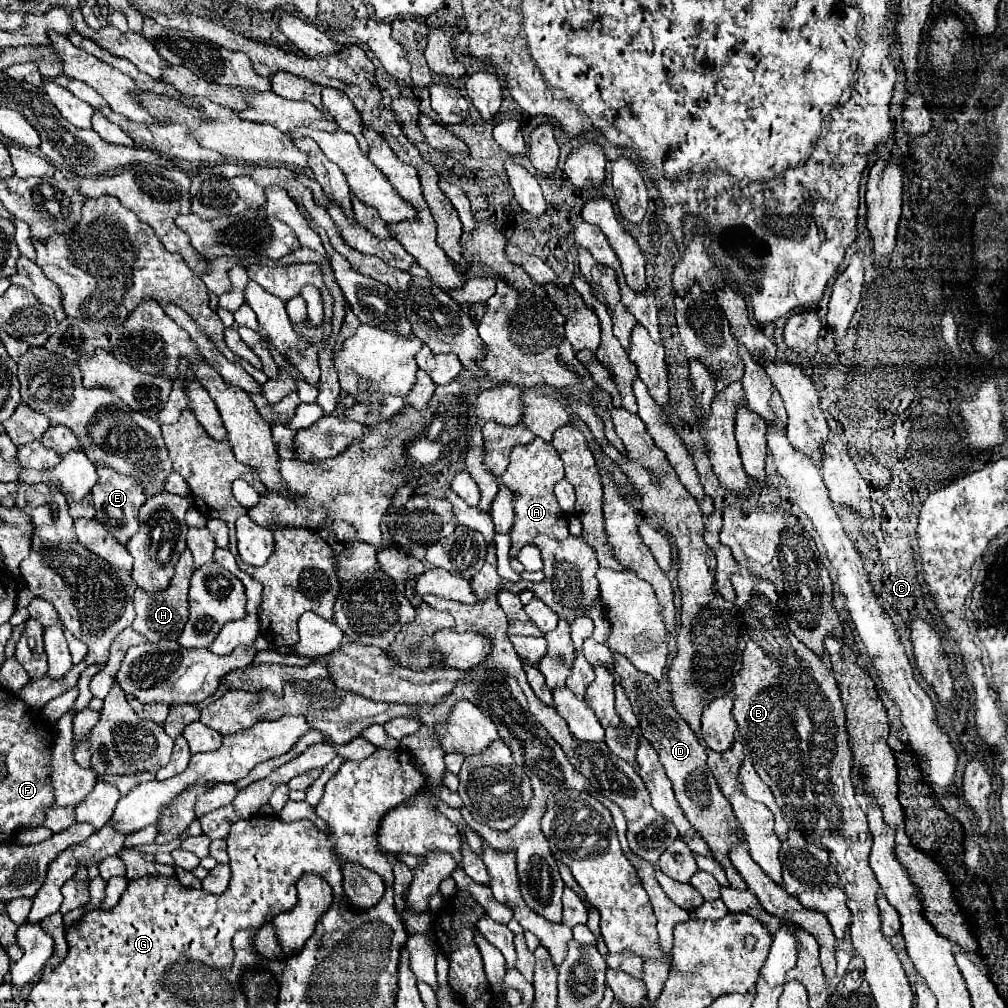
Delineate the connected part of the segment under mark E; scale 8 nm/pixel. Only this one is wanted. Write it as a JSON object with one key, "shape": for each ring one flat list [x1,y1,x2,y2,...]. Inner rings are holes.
{"shape":[[97,466,97,486,93,486,91,490,91,500,97,508,97,520,123,544,127,544,127,540,139,530,139,508,143,506,143,502,147,500,145,488,141,488,141,482,137,482,137,478,127,478,123,474,117,474,113,468,107,466]]}

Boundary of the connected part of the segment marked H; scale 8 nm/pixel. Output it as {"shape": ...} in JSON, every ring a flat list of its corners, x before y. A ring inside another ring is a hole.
{"shape":[[185,550,175,566,175,574,171,578,171,584,167,590,161,590,161,594,145,594,141,588,135,590,135,620,133,620,133,628,147,636,149,642,153,642,153,638,167,638,167,640,177,640,179,634,183,632,183,626,189,618,189,600,187,600,187,592,189,592,189,580,193,574,195,566,193,566,193,556,191,550]]}

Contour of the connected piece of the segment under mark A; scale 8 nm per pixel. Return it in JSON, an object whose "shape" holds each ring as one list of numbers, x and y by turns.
{"shape":[[535,438,527,446,515,446,511,450,511,462,507,466,507,472,501,476,501,482,513,492,513,530,509,532,513,540,513,552,517,552,521,546,529,544,537,534,547,534,549,538,567,538,567,518,563,510,557,504,557,498,553,494,555,482,563,480,563,462,555,448,541,438]]}

